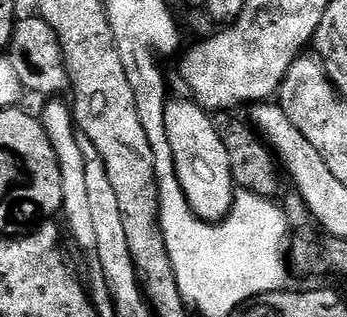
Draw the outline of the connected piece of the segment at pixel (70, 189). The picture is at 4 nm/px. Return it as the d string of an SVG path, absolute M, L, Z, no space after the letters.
M50 98L40 111L40 119L44 130L48 134L48 142L52 142L52 150L56 150L56 162L60 162L60 183L64 190L61 215L66 216L66 228L70 236L83 248L87 254L96 250L94 225L90 217L88 193L84 175L84 154L80 154L79 135L76 133L74 113L71 105L62 101L62 98Z

